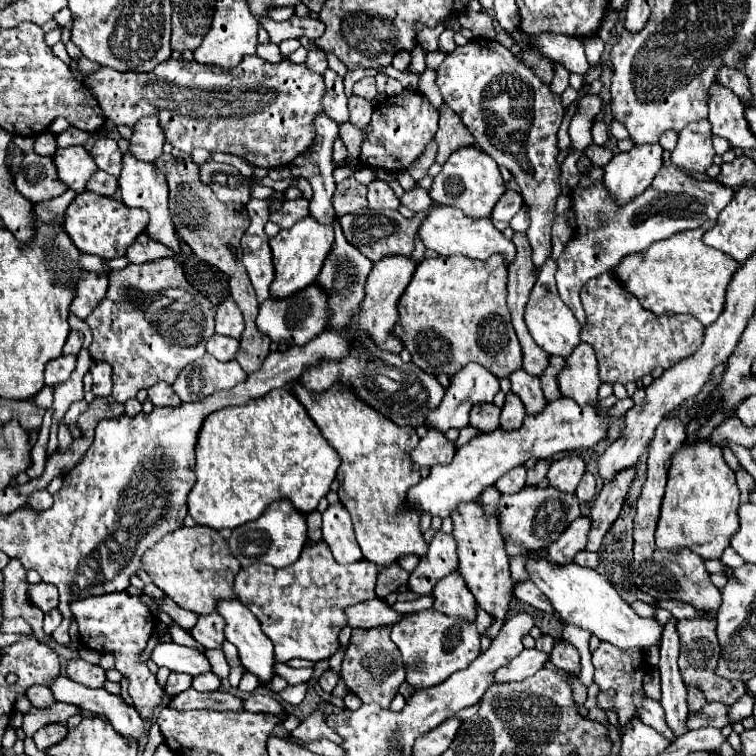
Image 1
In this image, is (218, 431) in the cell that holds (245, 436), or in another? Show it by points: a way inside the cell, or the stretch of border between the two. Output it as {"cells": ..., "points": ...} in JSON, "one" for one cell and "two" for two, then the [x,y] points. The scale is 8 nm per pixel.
{"cells":"one","points":[[231,433]]}

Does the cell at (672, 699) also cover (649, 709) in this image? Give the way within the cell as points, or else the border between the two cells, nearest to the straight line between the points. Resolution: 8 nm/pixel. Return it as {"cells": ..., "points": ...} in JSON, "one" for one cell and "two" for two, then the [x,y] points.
{"cells":"two","points":[[661,702],[669,727],[673,729],[673,731],[676,733],[676,737]]}

